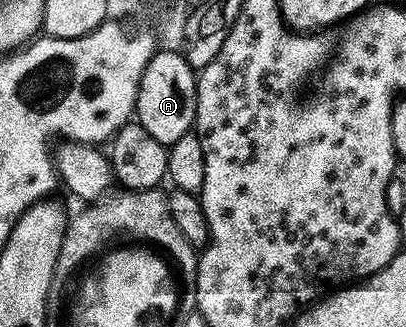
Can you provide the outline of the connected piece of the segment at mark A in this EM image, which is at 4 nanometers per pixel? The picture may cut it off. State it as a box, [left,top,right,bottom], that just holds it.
[135,49,198,148]

